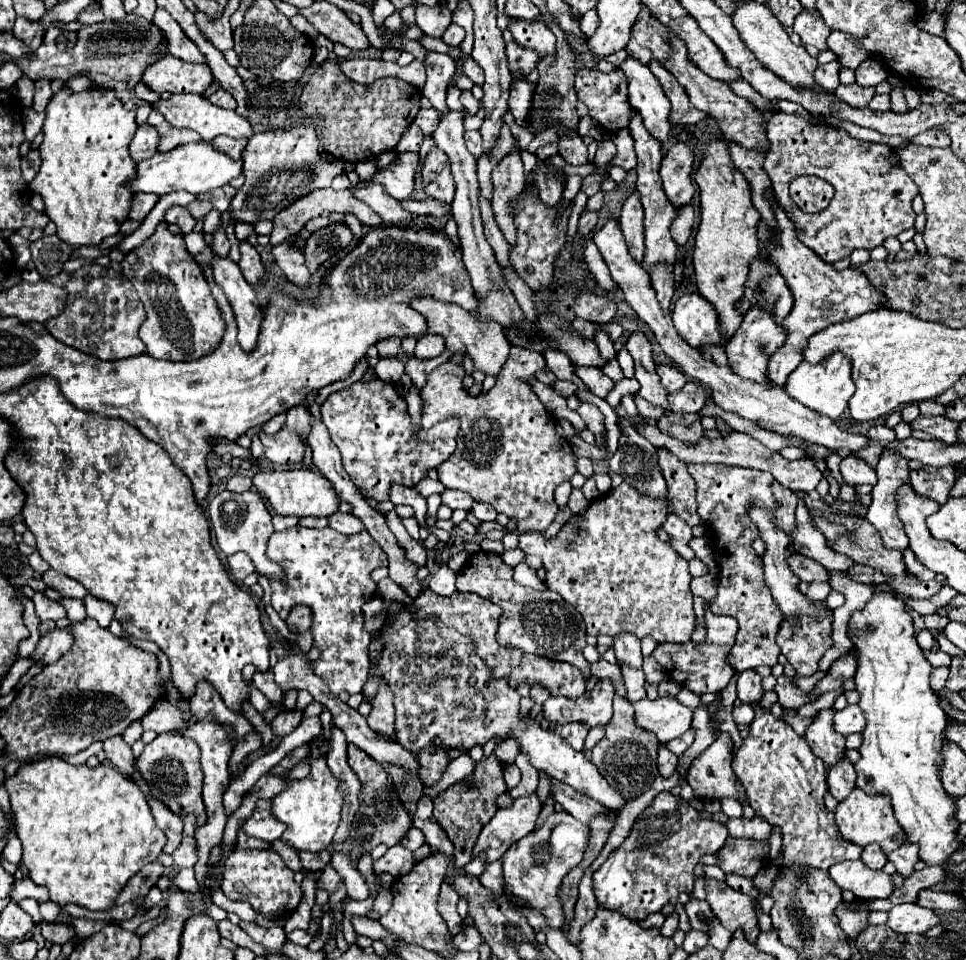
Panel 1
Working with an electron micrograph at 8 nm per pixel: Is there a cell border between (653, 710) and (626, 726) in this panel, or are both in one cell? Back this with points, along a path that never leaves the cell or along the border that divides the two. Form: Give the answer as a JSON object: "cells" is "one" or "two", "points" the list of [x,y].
{"cells":"two","points":[[632,702],[636,723],[642,729],[655,733],[659,744]]}

